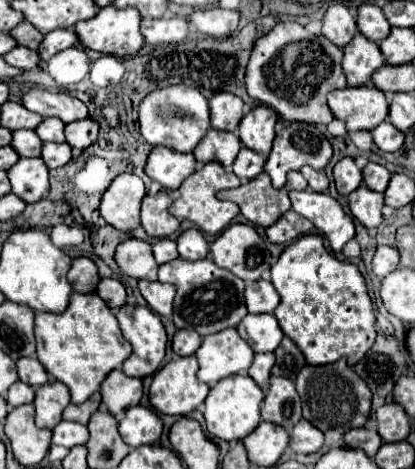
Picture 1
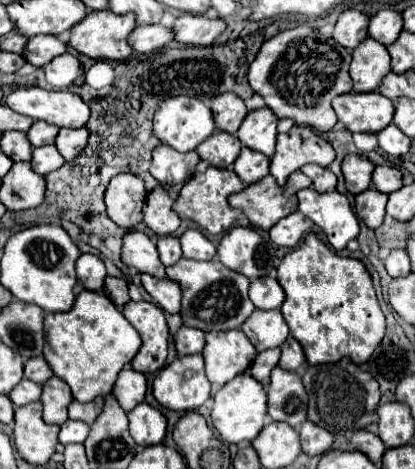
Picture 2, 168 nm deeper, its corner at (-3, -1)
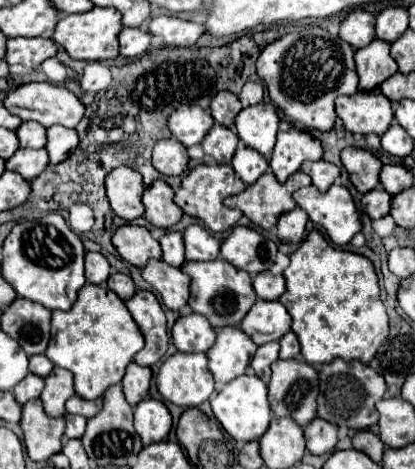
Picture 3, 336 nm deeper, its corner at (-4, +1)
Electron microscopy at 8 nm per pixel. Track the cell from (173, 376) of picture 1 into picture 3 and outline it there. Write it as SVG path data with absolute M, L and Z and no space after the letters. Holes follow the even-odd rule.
M174 353L158 373L160 395L180 407L198 407L214 393L214 379L204 353Z

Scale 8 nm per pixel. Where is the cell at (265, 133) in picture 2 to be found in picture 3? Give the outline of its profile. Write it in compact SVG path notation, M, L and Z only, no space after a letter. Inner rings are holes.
M258 103L242 109L236 117L236 133L246 147L270 159L278 131L278 115L272 103Z

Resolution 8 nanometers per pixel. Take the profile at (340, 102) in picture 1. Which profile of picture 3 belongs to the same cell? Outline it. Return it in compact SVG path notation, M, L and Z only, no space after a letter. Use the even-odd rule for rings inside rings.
M358 91L350 97L338 97L336 113L346 131L362 135L382 135L394 119L390 101L378 91Z

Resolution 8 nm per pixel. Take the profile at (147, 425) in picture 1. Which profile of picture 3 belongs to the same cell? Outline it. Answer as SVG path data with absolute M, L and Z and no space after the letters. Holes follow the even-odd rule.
M144 399L134 411L134 425L144 445L164 441L172 429L172 415L158 399Z

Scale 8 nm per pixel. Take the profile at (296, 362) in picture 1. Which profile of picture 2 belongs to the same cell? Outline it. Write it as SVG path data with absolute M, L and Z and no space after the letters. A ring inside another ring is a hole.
M287 337L285 343L281 345L281 361L279 361L279 367L285 369L285 371L297 371L303 363L305 363L303 347L293 337Z

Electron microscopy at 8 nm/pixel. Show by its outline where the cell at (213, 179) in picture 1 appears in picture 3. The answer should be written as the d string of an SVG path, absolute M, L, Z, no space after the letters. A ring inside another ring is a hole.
M196 165L188 171L188 175L182 179L180 189L174 195L174 203L190 217L200 219L210 231L226 231L236 225L236 221L242 217L242 211L224 207L224 199L230 195L236 195L244 191L244 183L236 177L232 165Z

